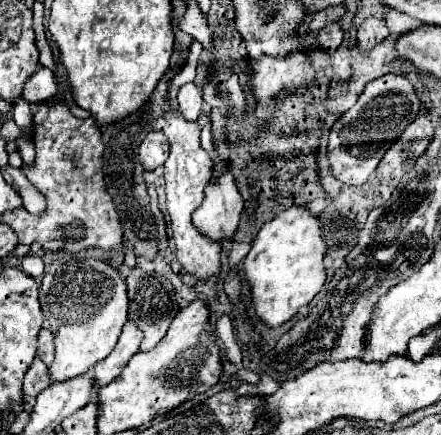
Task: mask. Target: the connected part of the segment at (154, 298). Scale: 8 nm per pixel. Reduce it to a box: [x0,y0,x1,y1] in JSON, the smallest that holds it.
[127,268,179,352]

